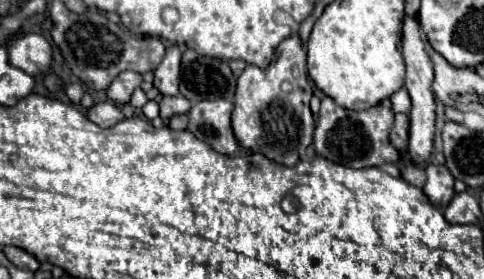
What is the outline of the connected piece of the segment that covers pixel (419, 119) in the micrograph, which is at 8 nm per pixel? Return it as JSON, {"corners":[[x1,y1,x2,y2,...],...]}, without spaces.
{"corners":[[404,17,402,21,402,55,404,55,404,63,406,63,406,81,404,87,410,93,412,99,412,111,410,111,410,141,408,141,408,157,412,163,416,165,424,165,430,161,432,151,434,151,434,111,436,111,436,103,434,103,434,93,432,93,432,63,430,57,424,51,424,43,420,39,420,25,418,25,418,17]]}

